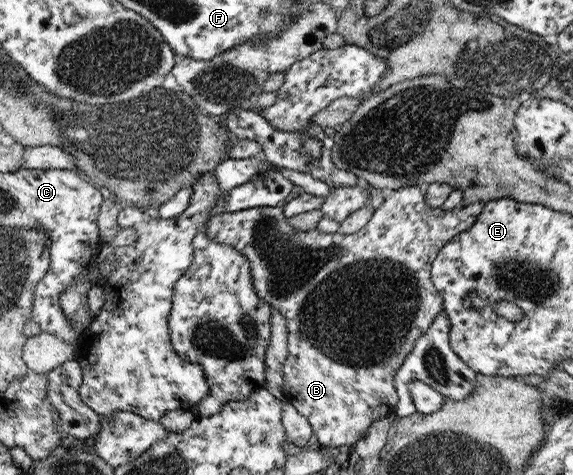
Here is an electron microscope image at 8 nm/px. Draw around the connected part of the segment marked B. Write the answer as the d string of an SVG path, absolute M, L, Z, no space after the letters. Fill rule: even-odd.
M415 184L414 186L405 186L393 192L388 192L385 202L374 210L373 216L367 227L364 227L353 234L341 234L341 232L333 232L333 234L323 234L317 229L311 230L295 230L288 223L288 219L284 215L283 205L260 206L252 209L243 209L233 212L215 211L215 215L206 222L207 235L213 241L231 245L249 257L251 261L251 276L253 277L253 286L256 288L257 296L261 300L269 303L275 310L279 311L288 328L288 353L285 357L283 365L283 394L284 400L291 403L303 417L307 419L312 427L313 435L317 437L319 447L325 447L331 450L349 450L367 433L369 427L375 419L387 417L389 413L393 413L397 404L398 396L395 390L395 375L397 370L415 346L415 341L425 333L431 326L431 323L437 317L437 314L443 311L443 298L437 292L433 281L431 280L432 262L436 258L442 246L445 246L450 240L453 240L457 234L471 229L474 223L477 223L481 210L485 208L485 201L479 201L469 205L456 206L453 209L443 210L442 207L429 207L425 202L424 194L425 186Z

